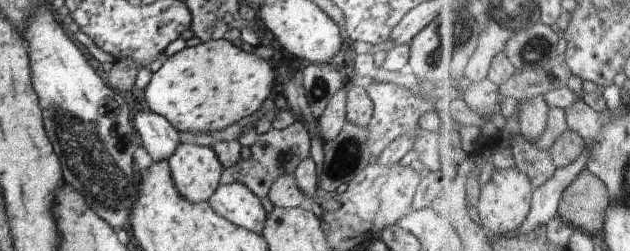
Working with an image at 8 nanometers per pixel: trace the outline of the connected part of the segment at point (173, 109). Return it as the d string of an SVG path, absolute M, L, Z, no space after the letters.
M207 40L196 47L188 47L183 51L164 58L164 63L156 73L153 73L146 87L146 103L149 111L164 117L178 132L192 134L212 134L223 131L233 124L256 114L272 91L279 83L277 61L261 59L255 53L242 51L230 42L222 40Z

